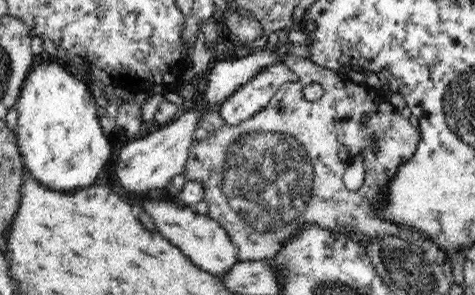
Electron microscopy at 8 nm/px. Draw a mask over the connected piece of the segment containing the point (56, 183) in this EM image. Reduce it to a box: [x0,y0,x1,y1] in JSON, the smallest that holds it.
[16,56,111,192]

